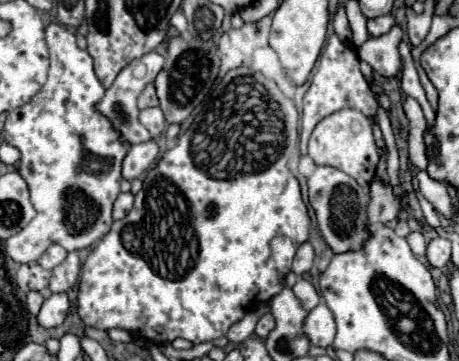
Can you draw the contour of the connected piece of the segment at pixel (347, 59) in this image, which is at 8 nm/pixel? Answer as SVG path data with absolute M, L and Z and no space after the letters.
M332 35L322 51L320 57L320 65L316 75L312 77L312 85L304 97L304 111L302 111L302 155L306 155L306 145L308 145L308 137L312 133L312 129L328 115L350 107L350 109L358 109L362 111L366 117L372 117L376 113L376 99L374 93L370 89L370 85L366 83L364 75L360 73L360 61L358 61L358 53L354 53L352 45L346 45L338 39L338 35Z

